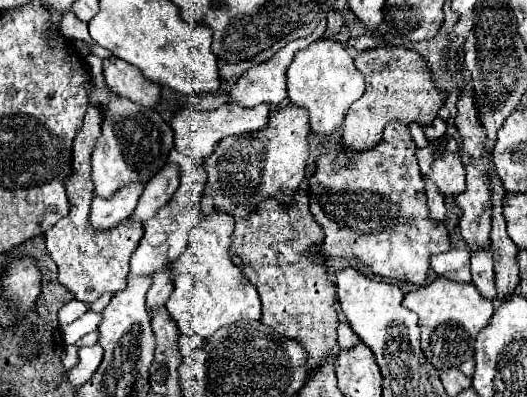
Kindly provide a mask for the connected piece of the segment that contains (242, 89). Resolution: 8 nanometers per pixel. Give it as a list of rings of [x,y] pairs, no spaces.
[[[319,27],[319,29],[315,29],[309,37],[301,37],[301,39],[295,39],[295,41],[291,41],[291,43],[287,43],[283,49],[279,49],[269,61],[265,61],[265,63],[261,63],[261,65],[257,65],[257,67],[253,67],[253,69],[249,69],[233,87],[231,87],[231,91],[229,91],[229,95],[231,95],[231,101],[229,101],[229,105],[241,105],[241,107],[255,107],[255,105],[259,105],[259,103],[267,103],[267,105],[277,105],[277,103],[281,103],[281,101],[285,101],[287,99],[287,87],[285,87],[285,73],[287,73],[287,67],[289,67],[289,63],[293,61],[293,55],[299,51],[299,49],[305,49],[305,47],[309,47],[313,41],[317,41],[317,39],[321,39],[321,35],[325,33],[325,27]]]

